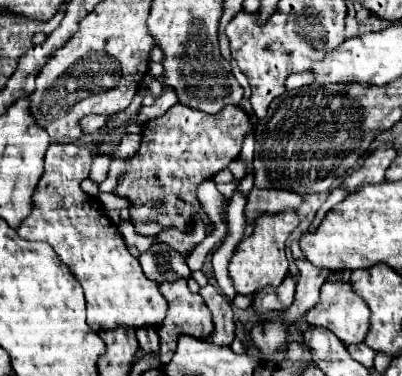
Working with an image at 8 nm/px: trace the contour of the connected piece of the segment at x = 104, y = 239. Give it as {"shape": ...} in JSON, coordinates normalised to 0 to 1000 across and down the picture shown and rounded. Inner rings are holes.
{"shape":[[[129,383],[114,404],[114,457],[100,473],[100,500],[90,505],[90,521],[85,521],[85,559],[55,590],[45,622],[60,638],[119,644],[139,665],[149,691],[174,713],[174,723],[189,734],[189,745],[209,766],[214,819],[219,819],[219,862],[239,883],[284,878],[294,867],[398,872],[398,862],[413,846],[418,803],[398,782],[393,755],[378,755],[378,745],[368,745],[358,734],[358,723],[348,713],[348,697],[318,670],[318,660],[303,638],[303,622],[249,559],[254,543],[239,527],[204,511],[204,500],[199,500],[199,484],[209,473],[219,473],[219,463],[224,463],[229,426],[234,426],[234,415],[214,394],[184,388],[184,383]]]}

